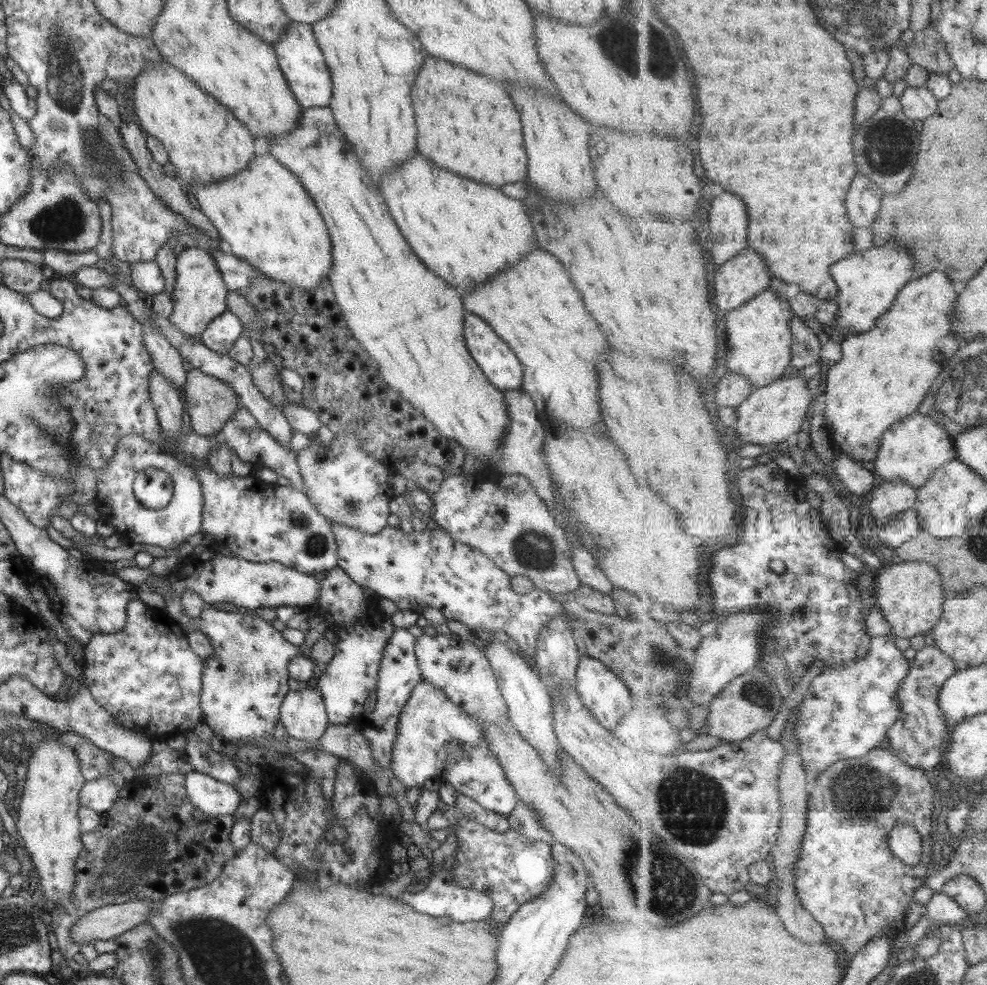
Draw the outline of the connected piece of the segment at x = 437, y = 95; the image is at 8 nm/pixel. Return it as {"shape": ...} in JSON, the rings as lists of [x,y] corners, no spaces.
{"shape":[[[427,58],[413,80],[411,102],[417,118],[417,150],[433,164],[497,188],[523,179],[527,172],[527,158],[523,152],[519,114],[515,112],[505,88],[497,80],[483,78],[481,74],[473,74],[471,70],[441,62],[437,58]]]}

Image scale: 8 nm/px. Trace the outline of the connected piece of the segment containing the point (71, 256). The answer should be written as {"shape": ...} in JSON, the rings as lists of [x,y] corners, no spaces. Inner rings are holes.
{"shape":[[[54,248],[40,251],[43,258],[42,265],[51,276],[69,276],[82,266],[94,265],[98,256],[94,249],[81,254],[63,252]]]}

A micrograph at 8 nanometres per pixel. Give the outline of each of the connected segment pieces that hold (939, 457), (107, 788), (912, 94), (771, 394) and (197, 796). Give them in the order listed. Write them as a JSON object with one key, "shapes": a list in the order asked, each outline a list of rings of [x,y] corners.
{"shapes":[[[[920,412],[897,421],[891,429],[884,432],[878,457],[874,461],[874,472],[884,481],[904,480],[920,489],[941,466],[957,456],[955,438],[946,426],[941,426],[936,418]]],[[[97,777],[90,781],[84,781],[78,801],[80,807],[101,814],[117,800],[118,791],[109,777]]],[[[907,87],[901,103],[907,117],[913,121],[925,121],[937,113],[939,100],[928,87]]],[[[789,371],[782,378],[764,386],[754,389],[751,396],[740,404],[738,409],[738,421],[734,428],[738,434],[738,440],[743,444],[781,444],[797,436],[801,424],[807,422],[807,410],[812,410],[811,392],[800,374],[800,371]]],[[[194,770],[184,774],[183,786],[189,802],[208,816],[233,816],[240,804],[234,787]]]]}

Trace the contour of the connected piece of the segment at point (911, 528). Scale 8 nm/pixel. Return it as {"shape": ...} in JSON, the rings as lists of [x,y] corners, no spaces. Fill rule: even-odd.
{"shape":[[[913,507],[890,518],[887,524],[883,524],[876,530],[875,535],[895,549],[899,548],[906,540],[911,540],[920,531],[920,518]]]}

